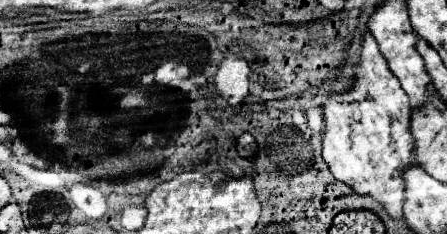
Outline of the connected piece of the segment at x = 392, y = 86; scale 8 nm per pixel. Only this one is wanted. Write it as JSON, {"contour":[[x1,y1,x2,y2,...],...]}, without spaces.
{"contour":[[365,30,355,78,345,92,329,94,323,104,323,160,331,174,359,194,375,196,393,218,403,218,401,170,417,164,413,158,413,136,409,134,409,96,389,70,371,32]]}

